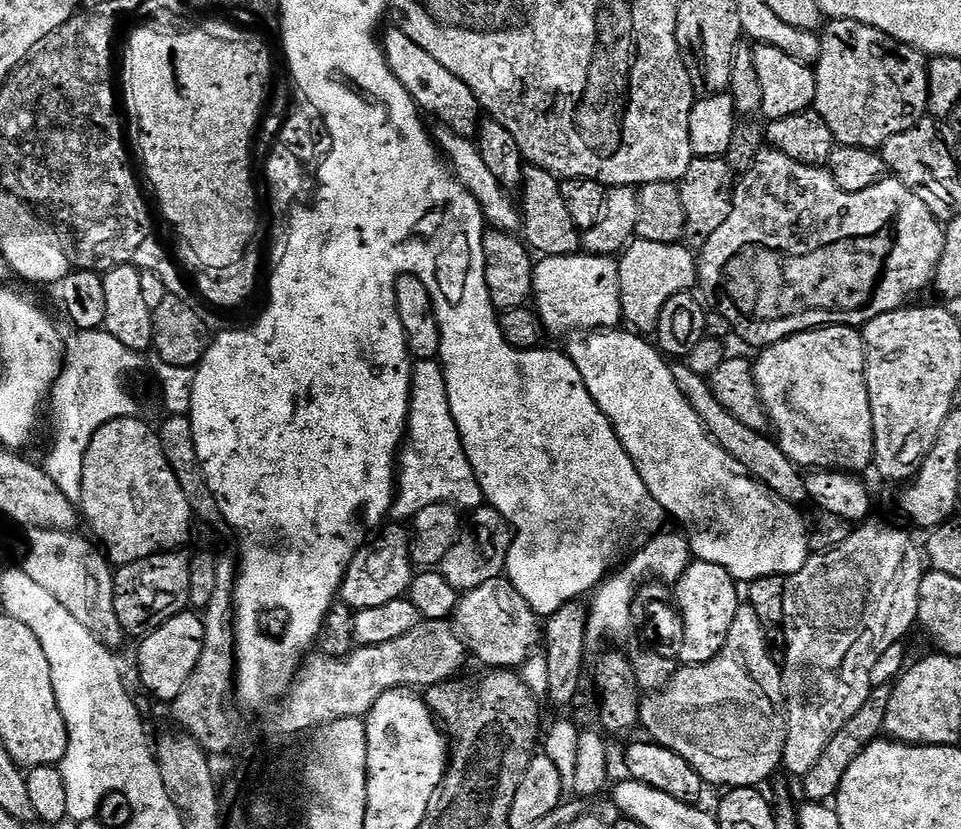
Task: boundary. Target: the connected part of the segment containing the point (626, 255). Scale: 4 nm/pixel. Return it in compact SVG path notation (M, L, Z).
M636 238L629 243L619 257L618 278L622 298L623 323L640 334L655 333L658 318L662 318L662 306L674 298L674 294L691 292L696 284L696 260L693 249L683 243L646 242Z

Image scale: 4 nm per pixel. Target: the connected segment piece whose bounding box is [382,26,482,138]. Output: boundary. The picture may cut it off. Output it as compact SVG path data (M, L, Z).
M395 26L389 27L388 33L385 31L382 36L382 47L384 57L398 82L406 86L410 98L420 109L421 113L433 116L436 120L441 120L443 127L449 132L459 136L475 137L479 133L482 123L482 109L480 103L474 98L474 90L462 82L462 78L450 74L442 62L438 62L431 54L426 54L422 46L417 46L415 42L410 42L406 34Z

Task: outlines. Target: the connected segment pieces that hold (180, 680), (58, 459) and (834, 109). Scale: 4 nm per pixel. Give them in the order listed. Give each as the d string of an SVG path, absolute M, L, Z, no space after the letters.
M192 610L179 612L174 618L162 622L158 630L143 637L139 641L140 649L136 652L136 668L140 671L140 680L145 690L165 702L176 700L186 687L190 674L194 674L194 666L198 666L203 641L204 621Z
M103 330L77 331L75 335L76 341L69 348L67 345L62 356L62 367L52 385L50 405L52 404L52 412L56 416L56 430L52 434L52 449L48 452L48 461L43 461L42 467L48 471L50 478L54 478L58 490L62 490L66 498L79 502L82 498L82 466L94 434L102 426L106 426L106 422L139 413L140 404L136 401L135 394L128 389L128 375L139 370L142 356L141 353L122 346L122 342L114 338L114 334Z
M829 19L819 38L814 110L830 126L837 144L880 150L894 134L910 130L929 115L929 57L923 52L853 20Z

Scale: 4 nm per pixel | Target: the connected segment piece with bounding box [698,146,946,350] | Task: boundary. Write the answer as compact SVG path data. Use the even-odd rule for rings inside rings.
M766 146L758 158L754 158L754 166L739 177L729 217L699 249L698 278L705 297L717 296L717 309L730 322L733 333L755 350L763 350L799 332L834 324L863 326L882 314L905 307L915 292L935 281L945 239L945 225L936 219L926 202L922 202L922 198L914 195L900 180L885 178L866 190L847 192L834 182L827 167L802 166L802 162L794 162L794 158L786 158L786 154ZM754 236L760 236L760 240L768 244L768 260L800 260L796 252L816 248L816 314L800 318L790 316L788 322L778 324L752 324Z

